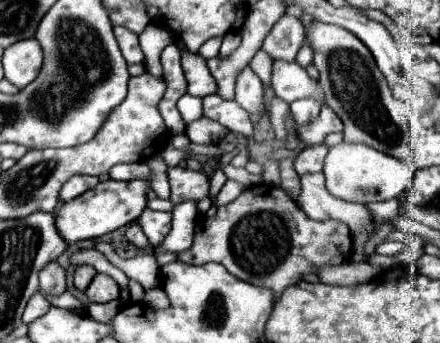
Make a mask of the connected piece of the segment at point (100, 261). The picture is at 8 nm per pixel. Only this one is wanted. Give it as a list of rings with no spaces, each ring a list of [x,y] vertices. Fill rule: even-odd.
[[[81,250],[81,252],[77,252],[77,256],[73,256],[73,260],[71,260],[73,264],[91,264],[97,272],[101,272],[101,274],[109,274],[111,278],[115,278],[117,280],[117,284],[121,286],[121,289],[127,288],[127,276],[119,270],[119,268],[115,268],[107,258],[105,258],[105,254],[101,254],[99,250]]]

